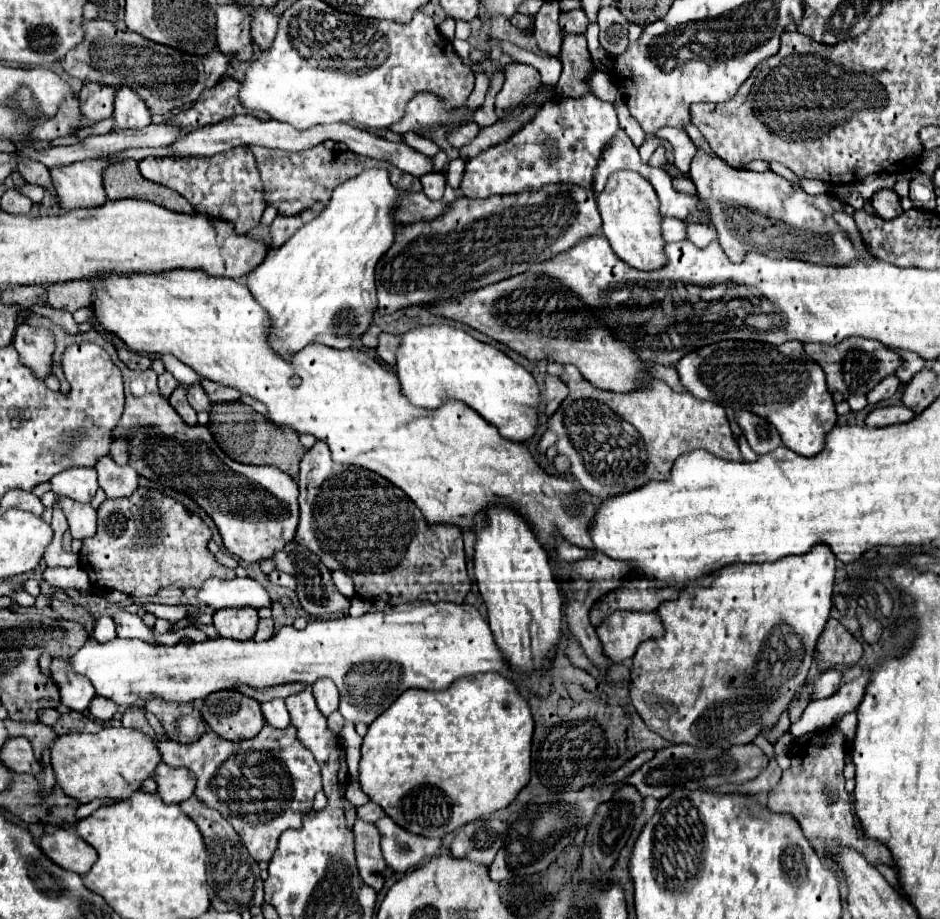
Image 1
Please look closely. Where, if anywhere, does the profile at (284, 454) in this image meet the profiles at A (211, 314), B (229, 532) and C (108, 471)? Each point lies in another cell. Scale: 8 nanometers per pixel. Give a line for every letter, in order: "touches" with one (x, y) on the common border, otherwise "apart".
A: touches (286, 427)
B: touches (251, 464)
C: apart

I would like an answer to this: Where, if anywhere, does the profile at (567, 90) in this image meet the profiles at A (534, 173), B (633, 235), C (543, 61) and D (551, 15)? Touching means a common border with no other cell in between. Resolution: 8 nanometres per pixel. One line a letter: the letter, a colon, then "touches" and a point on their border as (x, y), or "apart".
A: touches (572, 96)
B: apart
C: touches (561, 69)
D: touches (560, 42)

